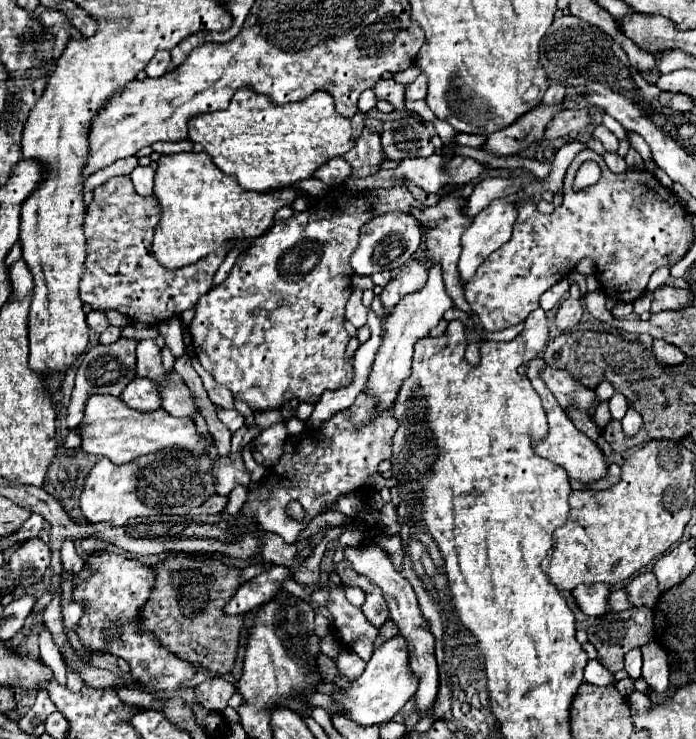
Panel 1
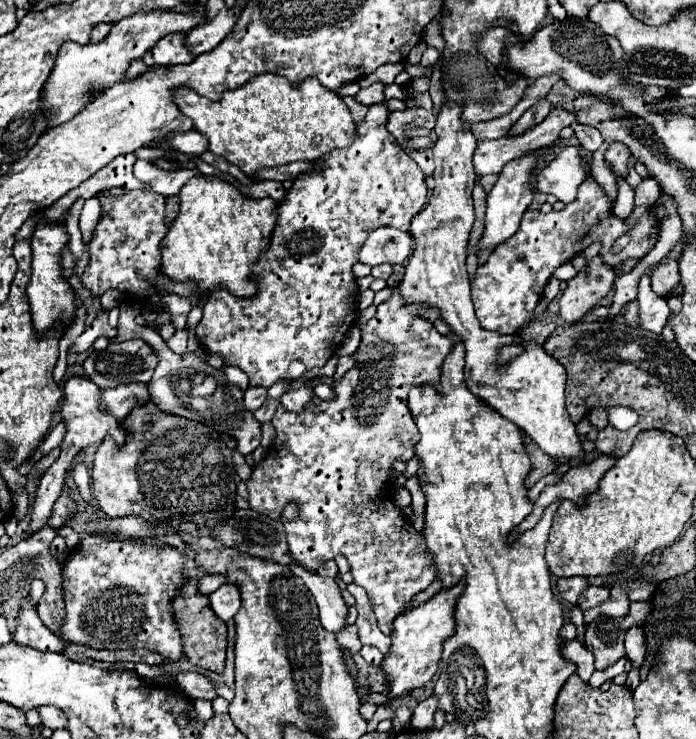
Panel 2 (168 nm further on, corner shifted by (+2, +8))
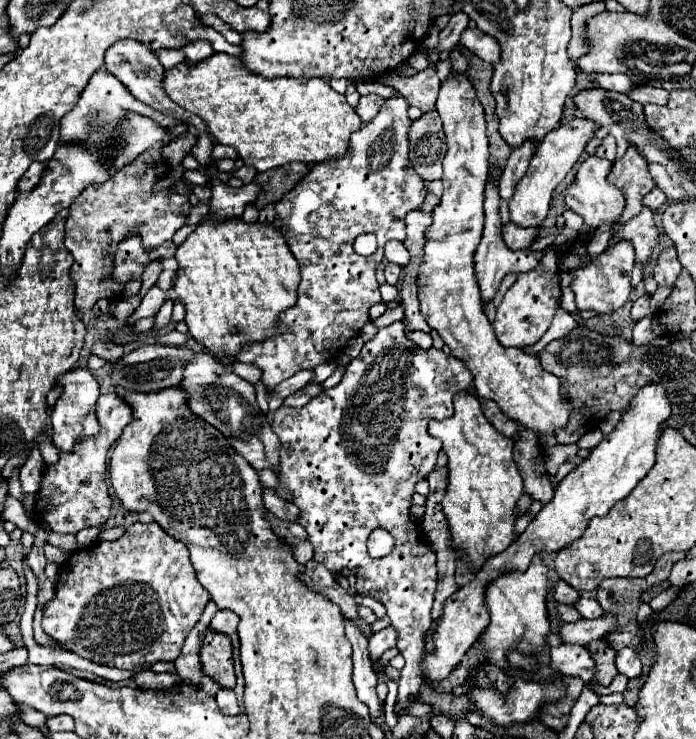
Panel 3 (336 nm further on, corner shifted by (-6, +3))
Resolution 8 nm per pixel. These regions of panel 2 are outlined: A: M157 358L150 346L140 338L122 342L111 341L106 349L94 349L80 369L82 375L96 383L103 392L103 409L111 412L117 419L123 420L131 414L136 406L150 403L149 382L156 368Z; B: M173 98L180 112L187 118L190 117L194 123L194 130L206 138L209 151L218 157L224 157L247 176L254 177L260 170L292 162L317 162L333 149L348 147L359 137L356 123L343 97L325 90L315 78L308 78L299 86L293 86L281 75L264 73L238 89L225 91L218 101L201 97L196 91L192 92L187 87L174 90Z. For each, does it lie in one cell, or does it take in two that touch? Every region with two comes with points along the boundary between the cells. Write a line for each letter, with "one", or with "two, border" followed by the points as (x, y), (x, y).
A: two, border (148, 384), (134, 381), (101, 389)
B: one

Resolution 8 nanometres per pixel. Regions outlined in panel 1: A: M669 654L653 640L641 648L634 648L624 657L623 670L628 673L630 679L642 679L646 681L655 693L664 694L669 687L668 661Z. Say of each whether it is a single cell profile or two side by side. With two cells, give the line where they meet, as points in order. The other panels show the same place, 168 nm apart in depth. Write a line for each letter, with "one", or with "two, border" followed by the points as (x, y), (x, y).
A: two, border (641, 648), (642, 662), (641, 675)

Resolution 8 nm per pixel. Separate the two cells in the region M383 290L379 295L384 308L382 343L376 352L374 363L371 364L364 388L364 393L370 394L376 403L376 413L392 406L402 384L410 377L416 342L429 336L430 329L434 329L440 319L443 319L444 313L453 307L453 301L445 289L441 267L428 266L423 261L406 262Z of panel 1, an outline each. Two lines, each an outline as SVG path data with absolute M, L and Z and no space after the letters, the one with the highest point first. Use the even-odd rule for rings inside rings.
M423 261L406 262L397 270L395 277L384 286L380 296L384 308L384 318L394 312L399 300L407 294L421 291L425 287L428 276L428 263Z
M428 266L428 276L425 287L421 291L407 294L399 300L398 305L390 316L383 318L382 343L375 355L375 361L371 364L370 375L364 388L365 394L370 394L376 403L376 413L381 413L392 406L398 392L407 377L411 375L411 363L416 342L429 336L430 329L434 329L444 313L452 309L453 301L448 296L442 278L441 267Z

